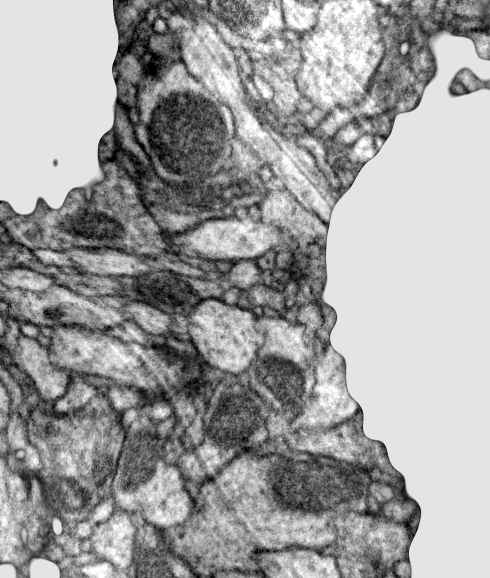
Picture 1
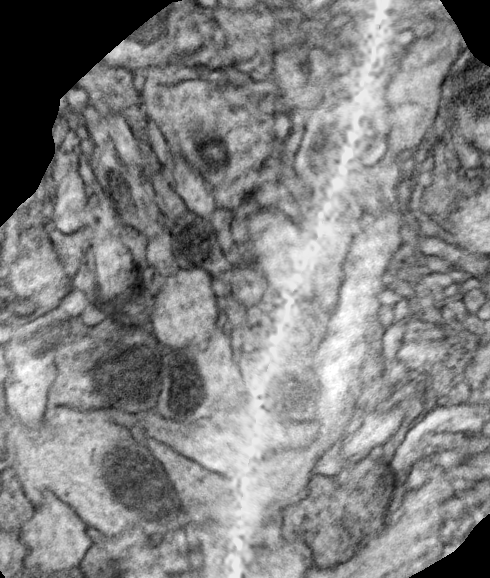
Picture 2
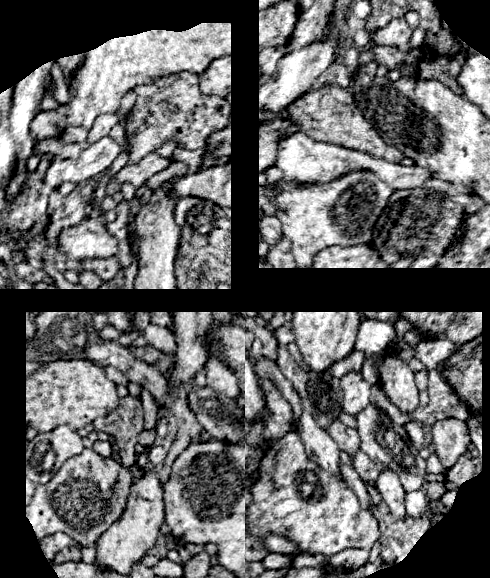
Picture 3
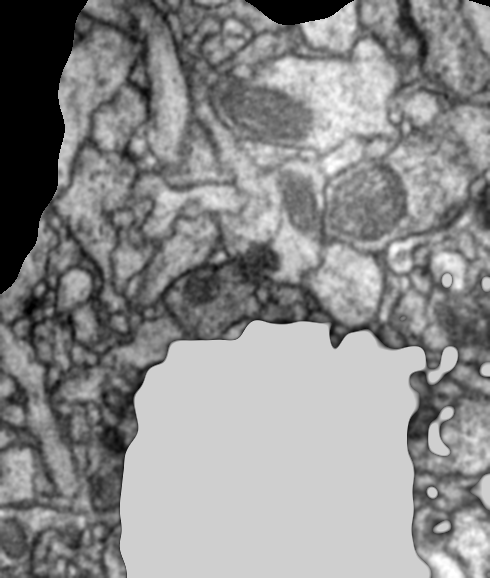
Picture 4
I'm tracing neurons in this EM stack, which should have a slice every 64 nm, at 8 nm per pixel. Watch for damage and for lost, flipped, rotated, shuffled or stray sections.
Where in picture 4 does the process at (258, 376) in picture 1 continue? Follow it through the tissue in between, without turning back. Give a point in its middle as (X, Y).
(277, 235)

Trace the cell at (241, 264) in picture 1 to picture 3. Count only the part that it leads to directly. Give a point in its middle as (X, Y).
(265, 343)

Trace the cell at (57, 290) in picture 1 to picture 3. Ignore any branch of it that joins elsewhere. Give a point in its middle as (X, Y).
(375, 428)

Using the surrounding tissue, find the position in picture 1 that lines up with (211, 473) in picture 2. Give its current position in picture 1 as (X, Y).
(354, 418)

